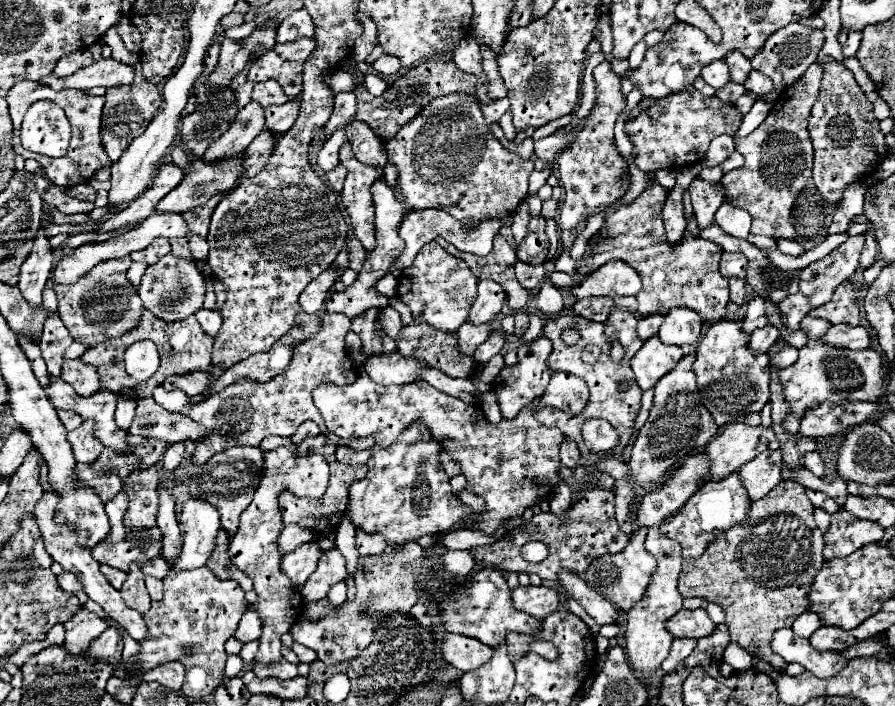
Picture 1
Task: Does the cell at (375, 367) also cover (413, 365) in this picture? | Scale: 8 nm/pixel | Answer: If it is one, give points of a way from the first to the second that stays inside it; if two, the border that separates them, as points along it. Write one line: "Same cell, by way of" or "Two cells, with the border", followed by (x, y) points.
Same cell, by way of (394, 370)

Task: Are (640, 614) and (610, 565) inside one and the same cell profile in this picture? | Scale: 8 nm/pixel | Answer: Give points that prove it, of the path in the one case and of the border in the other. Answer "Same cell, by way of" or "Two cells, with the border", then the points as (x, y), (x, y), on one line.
Two cells, with the border (627, 611), (631, 610), (646, 595), (646, 590), (648, 590), (649, 583), (657, 568), (656, 559), (644, 548), (644, 542), (649, 529)

